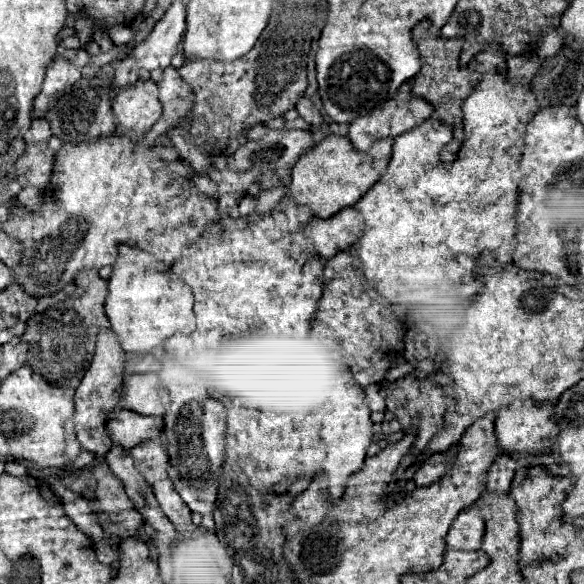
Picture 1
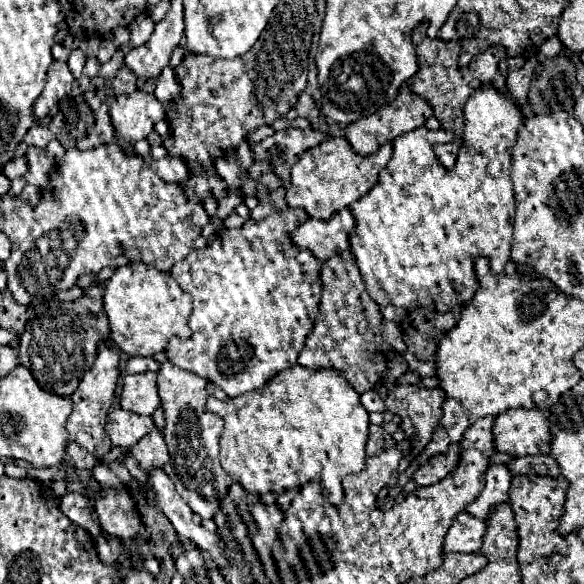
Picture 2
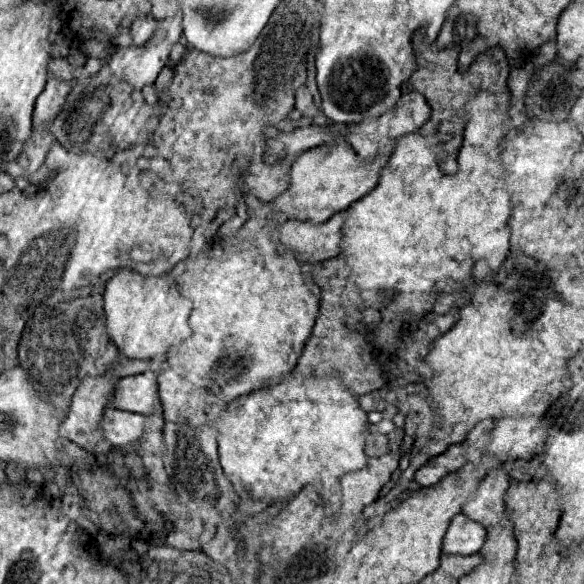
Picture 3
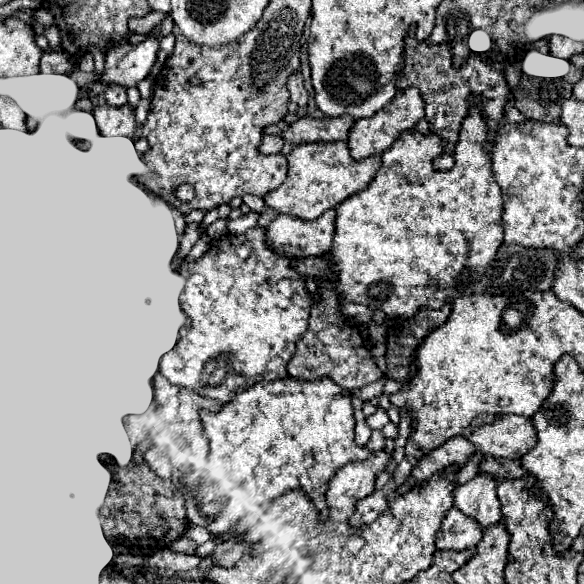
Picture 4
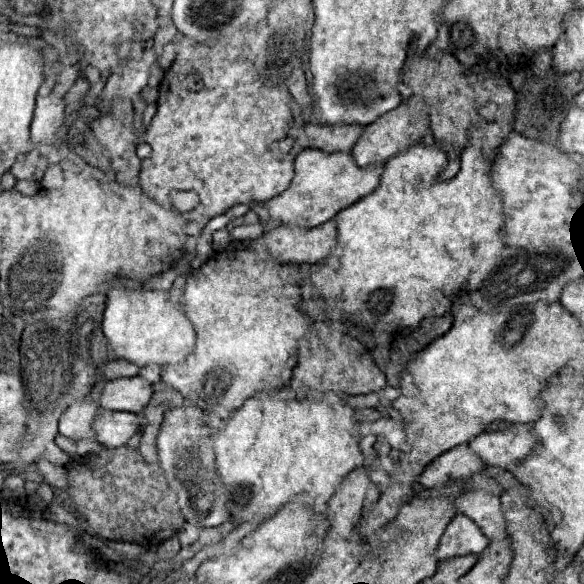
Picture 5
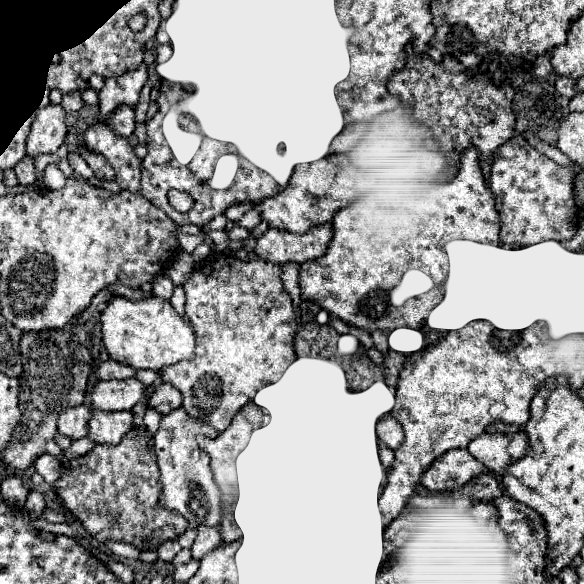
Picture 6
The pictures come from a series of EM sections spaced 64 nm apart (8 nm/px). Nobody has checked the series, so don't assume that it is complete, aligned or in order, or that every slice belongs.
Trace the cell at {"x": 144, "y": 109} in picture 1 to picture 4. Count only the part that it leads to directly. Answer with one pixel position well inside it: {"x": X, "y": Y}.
{"x": 118, "y": 126}

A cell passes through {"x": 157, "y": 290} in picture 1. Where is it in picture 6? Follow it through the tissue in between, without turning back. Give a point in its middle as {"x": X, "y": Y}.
{"x": 144, "y": 335}

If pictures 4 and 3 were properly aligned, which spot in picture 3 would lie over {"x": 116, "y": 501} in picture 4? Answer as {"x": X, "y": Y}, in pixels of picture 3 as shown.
{"x": 111, "y": 495}

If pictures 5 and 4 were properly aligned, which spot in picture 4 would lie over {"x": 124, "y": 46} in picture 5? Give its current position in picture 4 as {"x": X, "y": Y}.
{"x": 119, "y": 40}

